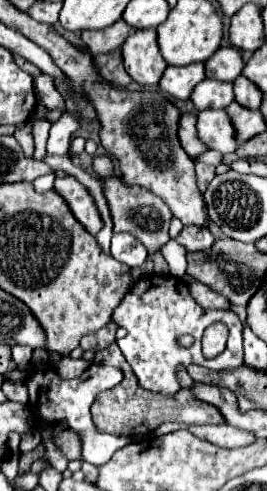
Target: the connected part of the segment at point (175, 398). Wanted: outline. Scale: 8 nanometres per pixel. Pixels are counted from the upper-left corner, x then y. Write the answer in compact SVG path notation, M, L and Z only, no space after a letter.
M113 343L103 351L95 353L95 363L105 363L105 365L113 365L119 367L123 371L123 381L113 387L107 393L101 393L95 403L91 406L92 419L97 429L103 433L111 433L111 435L145 435L149 431L155 431L161 423L167 421L177 421L177 423L187 423L187 425L199 425L199 423L223 423L221 413L217 413L217 409L211 409L211 405L199 401L189 389L181 389L175 395L161 395L161 393L151 393L139 387L137 377L131 373L129 363L125 361L125 357L121 355L121 349Z

